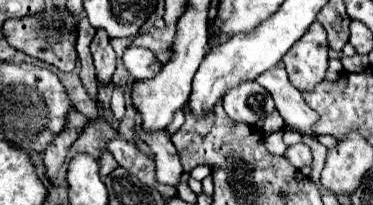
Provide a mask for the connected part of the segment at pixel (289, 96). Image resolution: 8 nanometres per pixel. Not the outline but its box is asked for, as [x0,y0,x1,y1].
[262,67,318,141]

